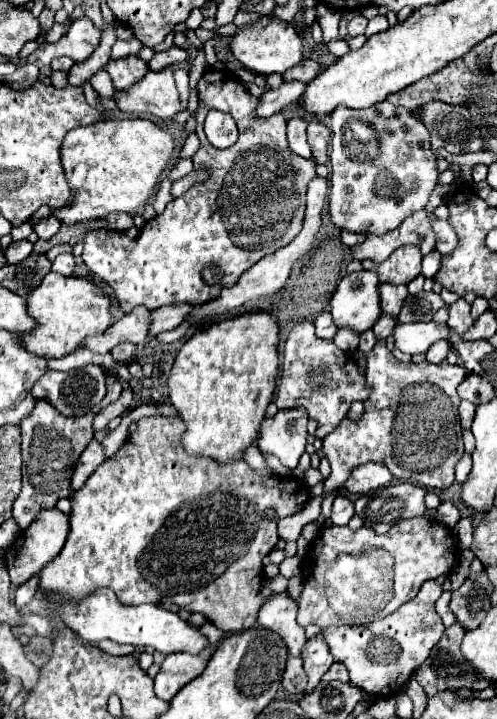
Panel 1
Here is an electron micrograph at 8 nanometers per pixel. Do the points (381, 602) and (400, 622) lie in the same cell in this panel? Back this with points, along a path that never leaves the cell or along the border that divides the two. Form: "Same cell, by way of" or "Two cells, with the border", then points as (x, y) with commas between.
Two cells, with the border (322, 629), (335, 625), (368, 625), (370, 622), (379, 621), (379, 619), (395, 613), (406, 602), (411, 602), (419, 594), (424, 582), (436, 579)

